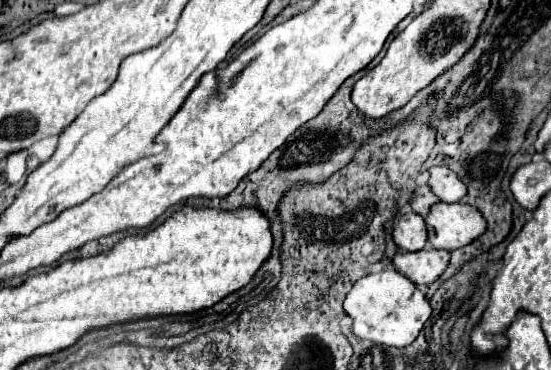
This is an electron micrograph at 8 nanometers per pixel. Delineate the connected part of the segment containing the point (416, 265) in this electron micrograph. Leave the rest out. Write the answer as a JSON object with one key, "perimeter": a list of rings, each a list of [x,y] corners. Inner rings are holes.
{"perimeter":[[[421,249],[413,253],[395,253],[393,267],[415,285],[433,283],[447,267],[449,253],[439,249]]]}

